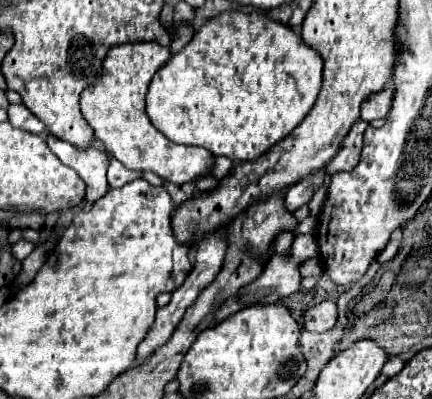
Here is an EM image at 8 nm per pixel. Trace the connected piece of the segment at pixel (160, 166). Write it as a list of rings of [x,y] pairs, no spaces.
[[[128,42],[128,44],[120,44],[120,46],[112,46],[102,62],[102,70],[96,78],[96,82],[92,86],[88,86],[82,96],[80,96],[80,110],[84,114],[84,118],[88,120],[88,124],[94,130],[94,136],[104,144],[104,148],[108,152],[112,152],[124,166],[128,166],[130,170],[150,170],[154,174],[158,174],[162,180],[168,180],[172,184],[184,184],[184,182],[192,182],[202,174],[210,174],[212,168],[212,154],[208,154],[208,150],[198,148],[198,146],[178,146],[174,142],[170,142],[168,138],[164,138],[164,134],[160,134],[148,114],[146,114],[146,92],[148,92],[148,84],[152,80],[152,76],[160,70],[162,64],[166,64],[170,58],[170,50],[166,46],[160,46],[158,42]]]

